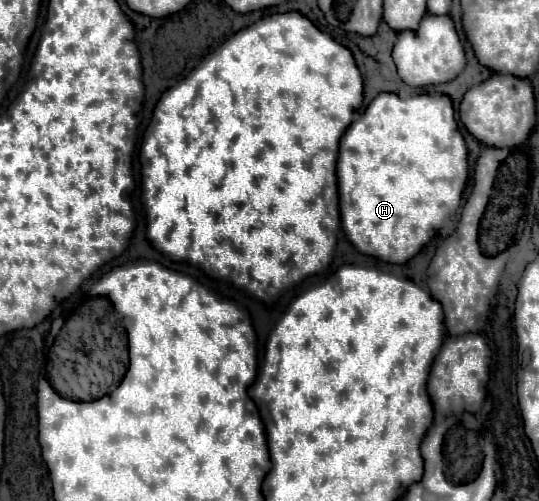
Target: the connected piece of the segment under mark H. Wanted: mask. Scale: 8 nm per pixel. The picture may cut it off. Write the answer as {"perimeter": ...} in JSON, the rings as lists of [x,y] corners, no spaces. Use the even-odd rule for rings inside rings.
{"perimeter":[[[381,92],[341,138],[337,158],[341,224],[353,246],[385,262],[403,264],[415,256],[433,236],[437,224],[457,212],[469,178],[467,144],[457,128],[451,96],[415,94],[401,100],[393,92]]]}

